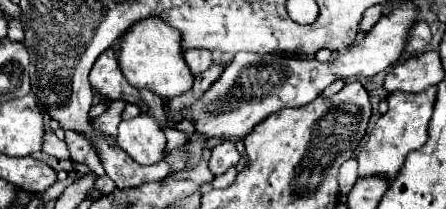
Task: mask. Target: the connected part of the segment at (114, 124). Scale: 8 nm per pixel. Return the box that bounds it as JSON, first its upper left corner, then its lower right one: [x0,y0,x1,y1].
[95,100,126,136]

